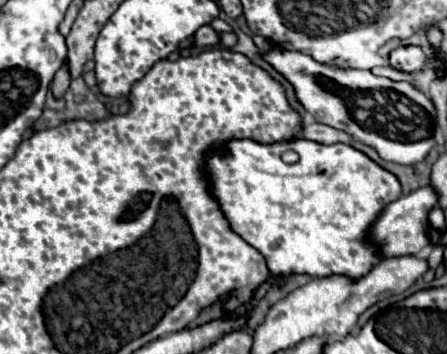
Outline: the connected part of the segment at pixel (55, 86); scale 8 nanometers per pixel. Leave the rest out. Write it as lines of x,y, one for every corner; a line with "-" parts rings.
67,61
63,63
63,67
55,73
55,77
53,77
53,83
51,83
51,91
53,91
53,95
55,97
63,97
63,93
67,91
67,87
69,87
69,83
71,83
71,73
69,73
69,65
67,65

